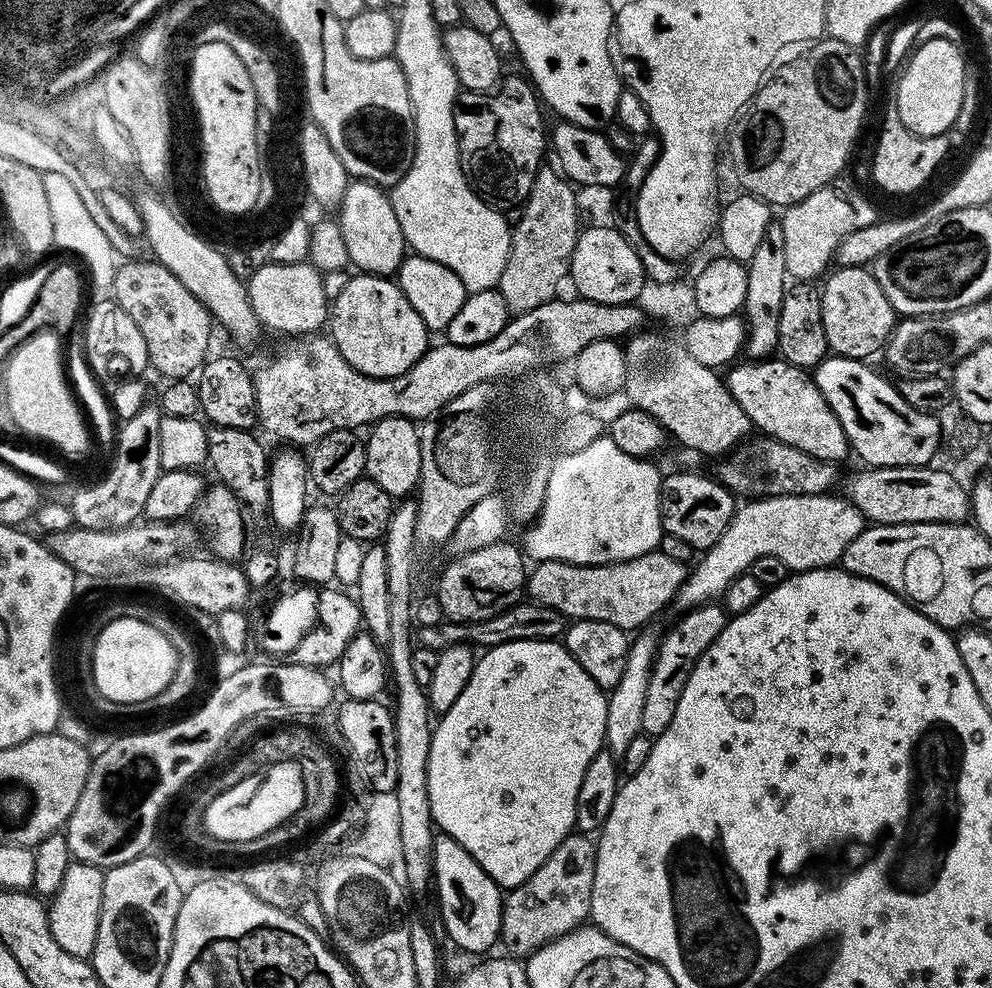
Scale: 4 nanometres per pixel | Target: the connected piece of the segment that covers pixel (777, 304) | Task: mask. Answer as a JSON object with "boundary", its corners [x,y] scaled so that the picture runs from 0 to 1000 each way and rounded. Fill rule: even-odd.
{"boundary":[[[786,225],[774,228],[772,237],[768,237],[768,245],[764,245],[764,253],[752,264],[754,280],[752,281],[752,306],[748,313],[752,325],[754,342],[752,356],[759,365],[765,366],[777,361],[784,353],[784,318],[788,314],[788,302],[796,287],[794,270],[792,269],[792,240]]]}

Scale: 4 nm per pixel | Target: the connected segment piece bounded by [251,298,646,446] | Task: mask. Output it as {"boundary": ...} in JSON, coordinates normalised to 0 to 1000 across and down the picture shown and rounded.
{"boundary":[[[561,302],[559,304],[551,304],[546,310],[538,310],[538,314],[517,319],[506,334],[506,338],[498,338],[498,342],[494,342],[494,346],[486,346],[486,350],[458,350],[457,348],[450,347],[441,352],[432,352],[431,355],[425,358],[425,362],[421,362],[421,366],[417,366],[417,370],[413,370],[413,374],[409,374],[405,379],[394,381],[393,383],[377,383],[376,381],[370,381],[361,374],[357,374],[357,370],[353,370],[353,366],[349,366],[349,362],[345,362],[345,358],[341,354],[341,350],[336,346],[334,339],[311,338],[308,340],[290,340],[283,343],[286,345],[275,354],[274,360],[268,361],[259,372],[255,371],[253,373],[256,395],[258,396],[258,420],[261,432],[263,434],[266,432],[276,444],[287,445],[290,448],[287,450],[302,451],[298,449],[307,449],[307,451],[314,451],[319,449],[329,439],[333,439],[333,435],[345,435],[346,433],[363,435],[366,434],[366,429],[374,431],[380,429],[382,425],[390,421],[404,421],[416,427],[427,427],[432,423],[439,422],[454,406],[464,404],[466,399],[470,399],[478,391],[505,387],[504,385],[512,385],[515,381],[525,381],[525,383],[528,383],[533,379],[539,378],[541,374],[552,374],[555,368],[565,368],[568,364],[573,364],[573,366],[580,365],[581,359],[587,354],[591,354],[591,350],[595,350],[595,346],[603,346],[604,344],[624,345],[626,342],[632,342],[650,331],[651,319],[641,306],[636,308],[608,308],[607,306],[595,306],[594,304],[586,304],[584,302],[576,303],[568,304],[568,302]]]}

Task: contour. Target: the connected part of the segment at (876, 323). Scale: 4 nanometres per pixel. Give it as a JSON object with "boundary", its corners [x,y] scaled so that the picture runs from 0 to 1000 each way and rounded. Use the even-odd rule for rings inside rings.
{"boundary":[[[847,269],[843,273],[830,284],[832,287],[827,291],[829,331],[833,334],[833,346],[842,359],[874,365],[879,362],[875,360],[894,349],[905,327],[905,317],[874,270]]]}

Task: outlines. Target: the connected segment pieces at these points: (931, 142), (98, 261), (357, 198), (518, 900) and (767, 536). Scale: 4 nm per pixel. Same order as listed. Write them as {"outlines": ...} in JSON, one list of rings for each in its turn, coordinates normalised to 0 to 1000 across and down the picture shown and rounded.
{"outlines":[[[[901,111],[891,117],[887,139],[883,142],[883,155],[879,158],[879,178],[887,190],[895,194],[923,194],[944,174],[944,169],[956,158],[955,137],[925,138],[907,122]]],[[[50,175],[44,178],[46,188],[46,204],[50,204],[50,221],[54,221],[54,247],[57,252],[66,251],[69,255],[78,255],[89,266],[97,287],[105,294],[112,293],[119,270],[118,256],[114,255],[111,245],[107,245],[107,237],[99,233],[95,221],[91,221],[91,213],[87,213],[83,200],[79,200],[79,192],[75,192],[75,184],[61,176]]],[[[356,181],[343,205],[341,222],[345,241],[349,241],[349,253],[353,253],[353,264],[356,268],[360,267],[363,270],[360,272],[364,276],[394,280],[402,272],[409,258],[405,229],[401,229],[401,221],[397,217],[397,209],[392,195],[382,186],[374,186],[372,182]]],[[[574,844],[558,860],[558,864],[554,864],[554,868],[550,868],[550,872],[546,872],[546,877],[542,877],[542,881],[534,885],[534,889],[530,889],[530,893],[526,893],[508,907],[504,951],[517,964],[513,964],[517,969],[533,969],[547,955],[553,955],[558,949],[577,943],[594,930],[597,921],[600,876],[601,855],[598,847],[593,844]]],[[[774,500],[771,503],[771,506],[758,506],[743,513],[728,545],[707,562],[710,564],[706,568],[703,566],[697,572],[692,589],[688,589],[681,602],[680,614],[693,617],[725,608],[736,589],[751,582],[758,570],[769,563],[788,565],[799,580],[840,574],[853,553],[873,533],[870,520],[843,500]]]]}

